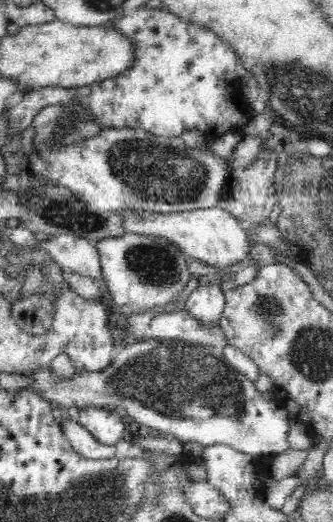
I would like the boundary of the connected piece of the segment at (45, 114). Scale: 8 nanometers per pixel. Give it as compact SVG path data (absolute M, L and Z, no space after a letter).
M78 98L67 104L45 105L37 111L36 117L31 123L34 127L34 137L32 148L35 151L42 149L62 149L66 145L72 145L76 141L82 143L90 137L96 137L102 133L104 124L100 122L100 118L90 110L90 106L84 106L84 102Z

